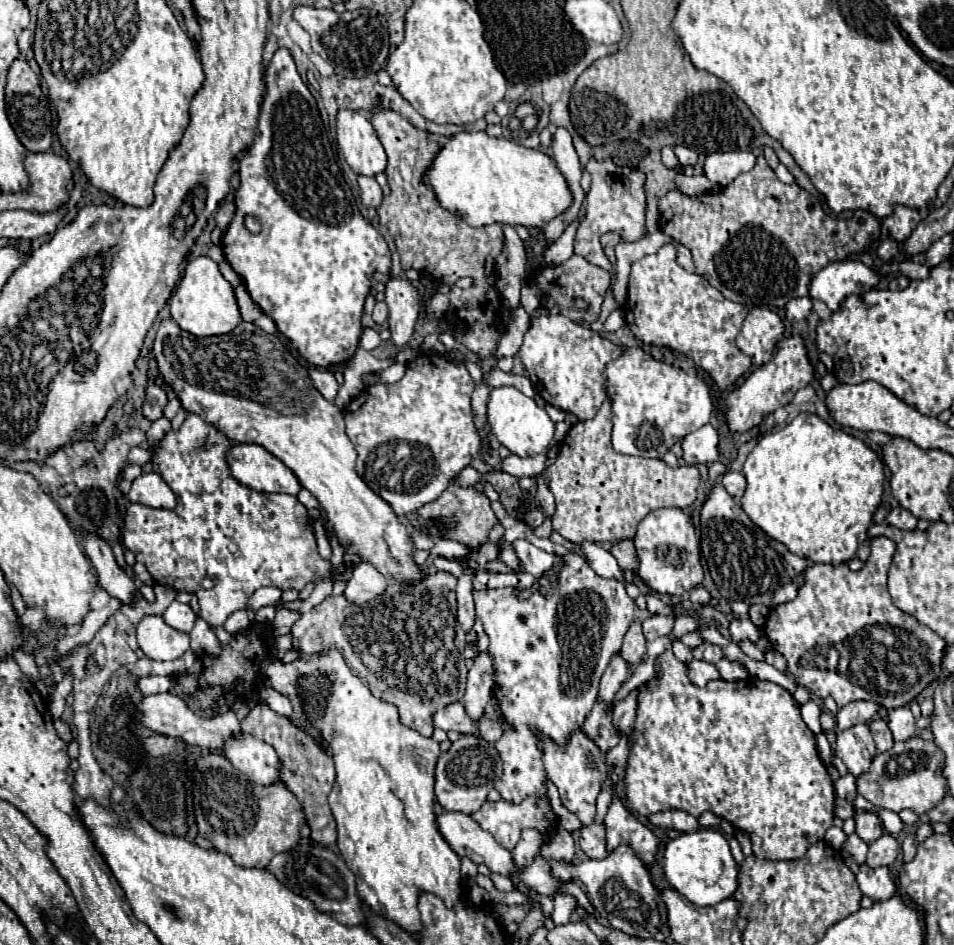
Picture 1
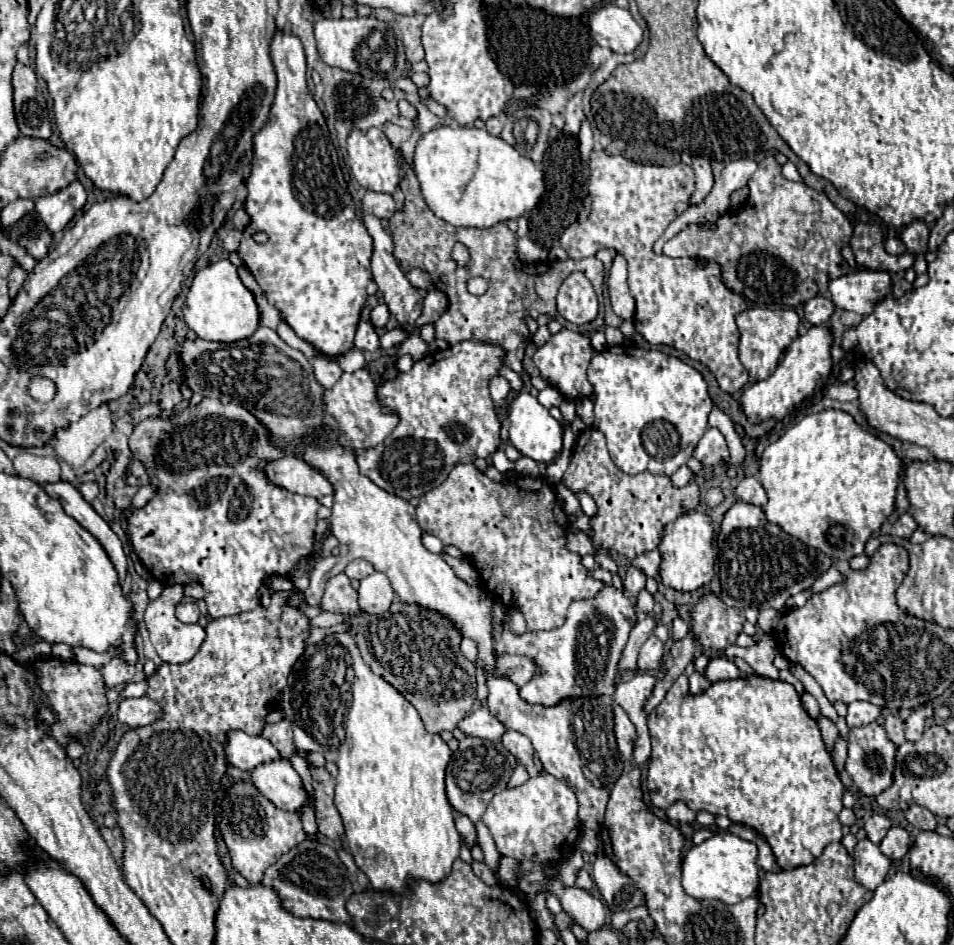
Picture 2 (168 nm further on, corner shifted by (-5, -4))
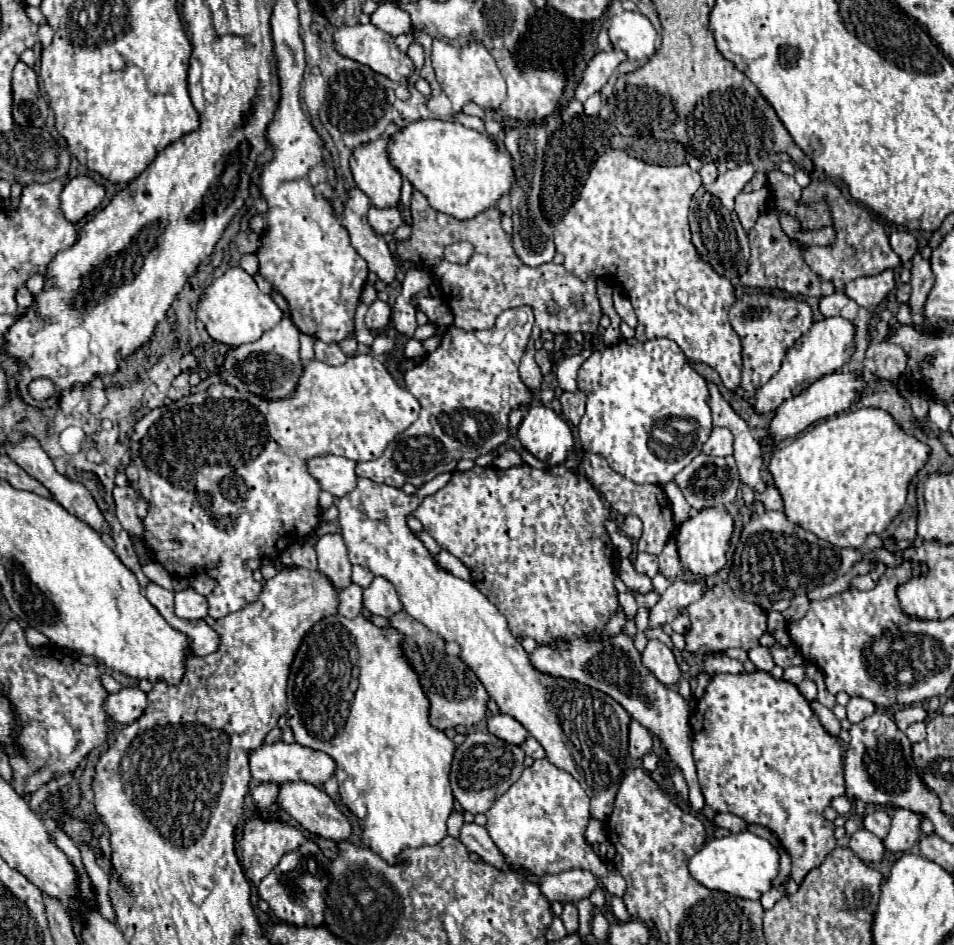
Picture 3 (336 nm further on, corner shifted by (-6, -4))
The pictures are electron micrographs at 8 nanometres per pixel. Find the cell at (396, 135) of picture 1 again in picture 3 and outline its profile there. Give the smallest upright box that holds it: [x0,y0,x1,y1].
[396,191,604,389]

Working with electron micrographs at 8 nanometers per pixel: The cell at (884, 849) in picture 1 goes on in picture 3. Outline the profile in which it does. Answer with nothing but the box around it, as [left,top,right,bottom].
[884,809,920,853]

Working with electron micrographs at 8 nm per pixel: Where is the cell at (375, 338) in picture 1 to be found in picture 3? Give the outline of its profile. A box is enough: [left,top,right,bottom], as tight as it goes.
[354,303,374,345]

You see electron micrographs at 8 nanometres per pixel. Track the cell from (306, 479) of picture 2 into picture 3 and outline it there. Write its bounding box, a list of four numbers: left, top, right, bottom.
[308,455,356,497]

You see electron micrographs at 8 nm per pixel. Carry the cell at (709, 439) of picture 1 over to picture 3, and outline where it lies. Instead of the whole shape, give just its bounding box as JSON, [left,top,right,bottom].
[702,427,732,457]

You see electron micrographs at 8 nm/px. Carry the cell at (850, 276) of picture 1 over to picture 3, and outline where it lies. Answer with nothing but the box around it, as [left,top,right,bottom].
[846,271,894,307]

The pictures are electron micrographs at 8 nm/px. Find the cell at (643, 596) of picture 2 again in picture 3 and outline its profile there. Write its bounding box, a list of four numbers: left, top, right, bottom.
[615,557,653,593]

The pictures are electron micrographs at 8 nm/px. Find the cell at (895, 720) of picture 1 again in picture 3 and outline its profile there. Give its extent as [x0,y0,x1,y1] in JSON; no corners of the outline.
[906,723,926,743]

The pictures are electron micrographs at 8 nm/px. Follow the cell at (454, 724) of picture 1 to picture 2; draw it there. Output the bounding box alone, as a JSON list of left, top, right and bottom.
[459,707,507,741]

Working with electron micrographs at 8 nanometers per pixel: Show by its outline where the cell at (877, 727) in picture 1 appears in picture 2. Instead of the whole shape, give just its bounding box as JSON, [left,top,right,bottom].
[885,715,905,745]

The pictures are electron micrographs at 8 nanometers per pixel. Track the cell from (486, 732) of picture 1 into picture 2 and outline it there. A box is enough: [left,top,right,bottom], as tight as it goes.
[501,731,541,777]

